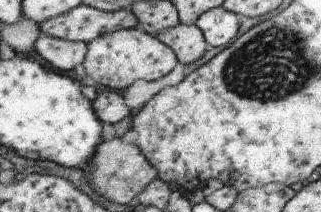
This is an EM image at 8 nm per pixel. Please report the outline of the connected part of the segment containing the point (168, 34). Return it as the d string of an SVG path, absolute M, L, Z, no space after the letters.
M181 23L164 30L157 38L170 46L175 51L179 63L186 66L200 60L210 49L204 32L197 25Z

